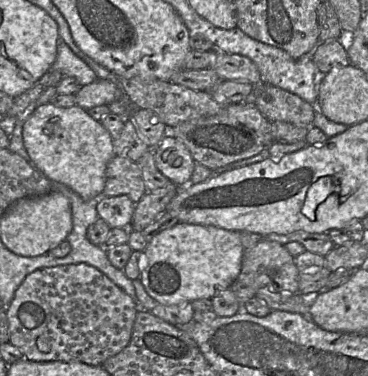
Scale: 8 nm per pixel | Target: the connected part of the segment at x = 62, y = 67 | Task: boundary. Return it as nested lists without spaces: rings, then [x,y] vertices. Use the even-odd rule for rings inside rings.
[[[60,36],[57,57],[50,70],[74,77],[81,86],[91,84],[98,78],[95,72],[63,40],[60,40]]]

